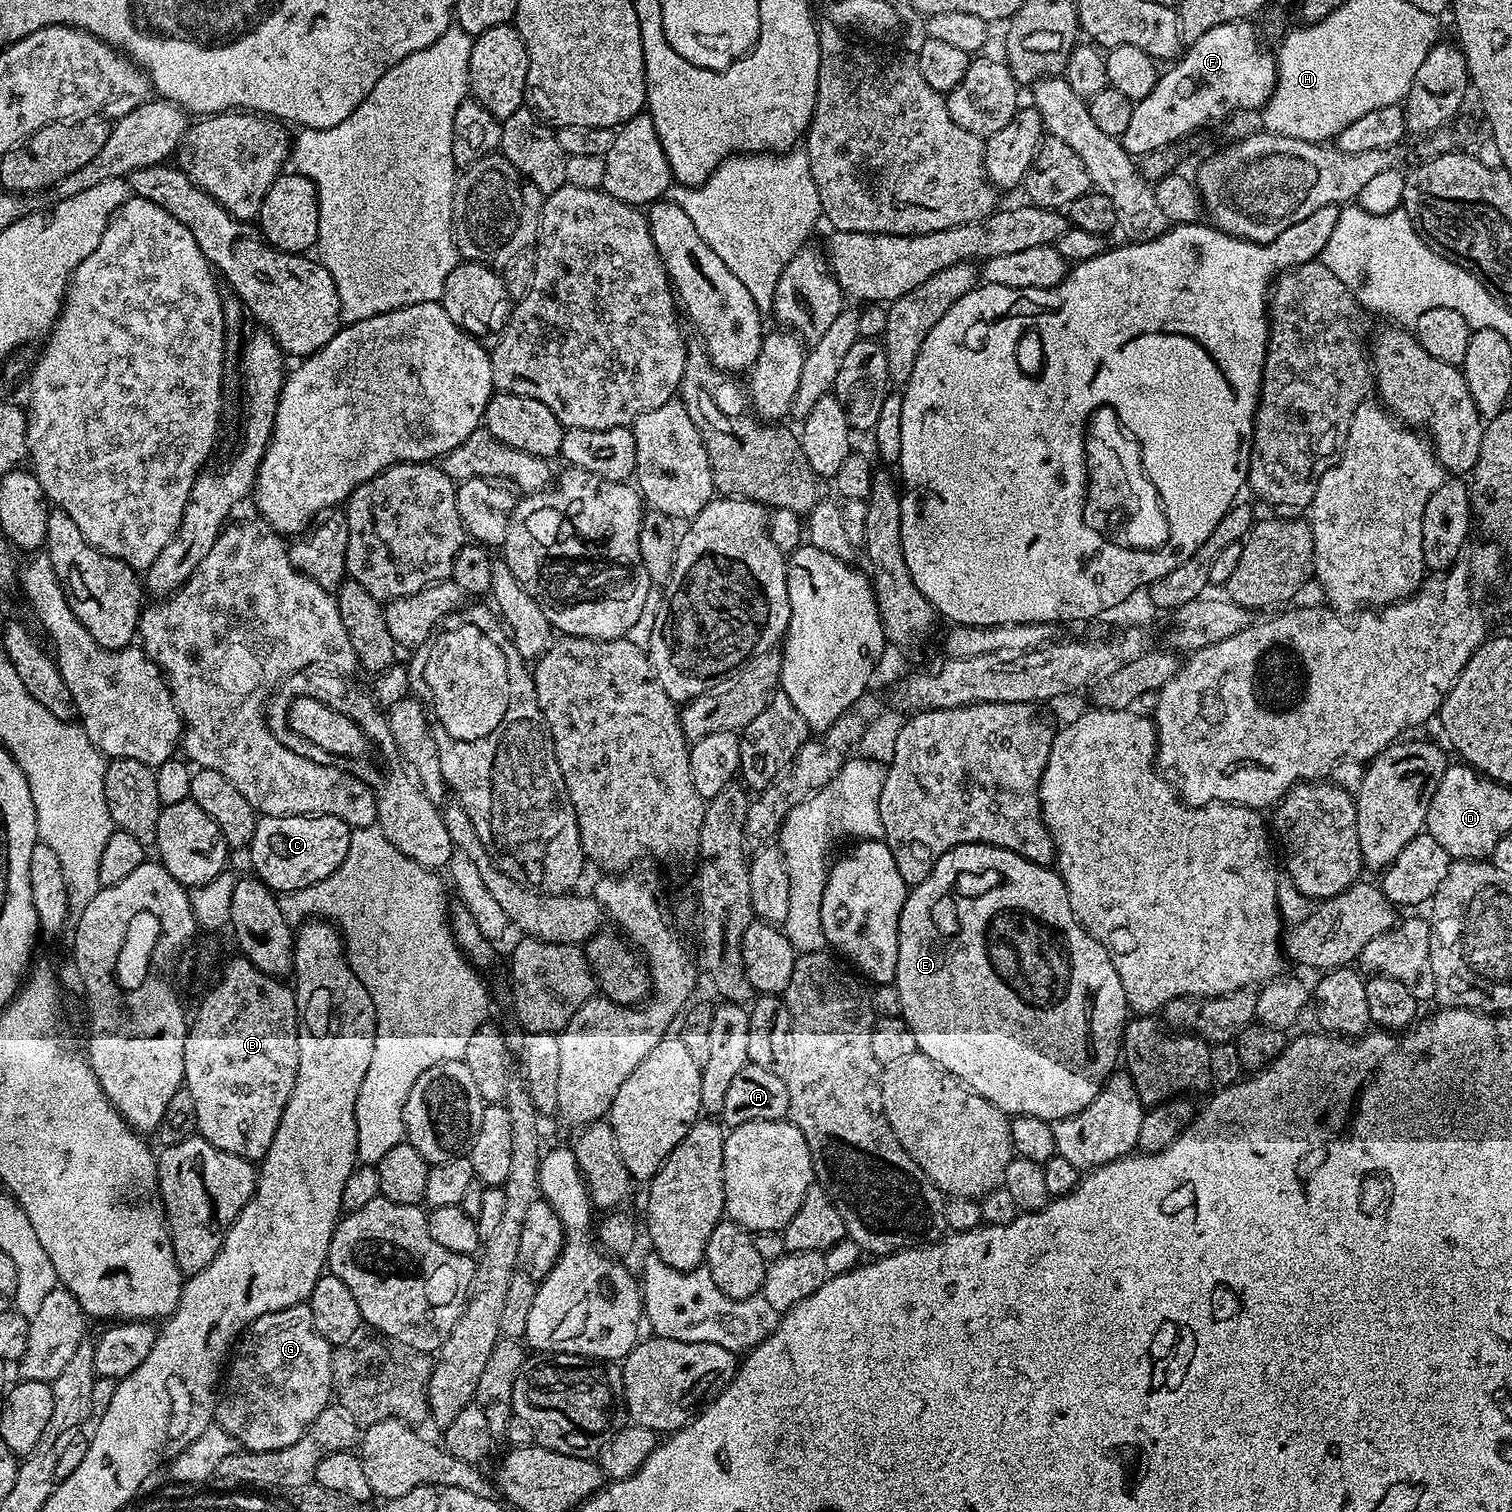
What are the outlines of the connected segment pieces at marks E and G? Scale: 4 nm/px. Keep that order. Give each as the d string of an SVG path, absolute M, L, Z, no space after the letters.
M963 844L957 848L951 848L946 854L942 854L938 858L938 862L930 870L930 874L921 884L911 885L908 897L905 898L904 905L902 906L902 914L898 918L898 970L896 971L895 985L898 994L902 997L902 1010L900 1011L900 1015L903 1016L906 1023L908 1023L910 1030L914 1030L916 1051L926 1054L926 1058L938 1062L938 1066L942 1066L947 1072L958 1077L964 1084L964 1087L973 1088L979 1096L986 1098L991 1104L1007 1112L1009 1117L1033 1116L1034 1118L1042 1118L1049 1122L1055 1122L1067 1116L1078 1114L1082 1110L1086 1110L1086 1106L1090 1106L1090 1102L1094 1102L1098 1090L1108 1081L1109 1076L1117 1071L1118 1061L1122 1056L1124 1026L1130 1019L1126 990L1122 990L1122 982L1118 978L1118 970L1114 970L1114 962L1110 962L1110 954L1108 951L1081 926L1080 920L1076 916L1076 911L1070 906L1070 898L1066 894L1064 879L1060 876L1059 871L1053 870L1051 867L1043 864L1030 862L1026 858L1019 856L1017 852L1011 852L1005 848L995 848L989 844Z
M307 1303L295 1304L286 1310L278 1310L277 1312L267 1312L258 1317L253 1323L249 1324L246 1331L239 1337L235 1348L233 1349L224 1383L226 1386L222 1388L221 1394L217 1399L216 1411L214 1413L214 1420L217 1427L220 1427L231 1437L236 1439L237 1445L241 1449L249 1452L265 1452L266 1450L282 1450L286 1446L293 1444L298 1438L302 1438L302 1434L310 1426L310 1422L314 1422L314 1418L318 1418L318 1414L322 1414L322 1410L328 1407L330 1401L333 1399L334 1393L332 1390L332 1354L333 1345L328 1343L326 1338L322 1338L322 1334L318 1334L318 1330L312 1321L312 1315L308 1309Z

